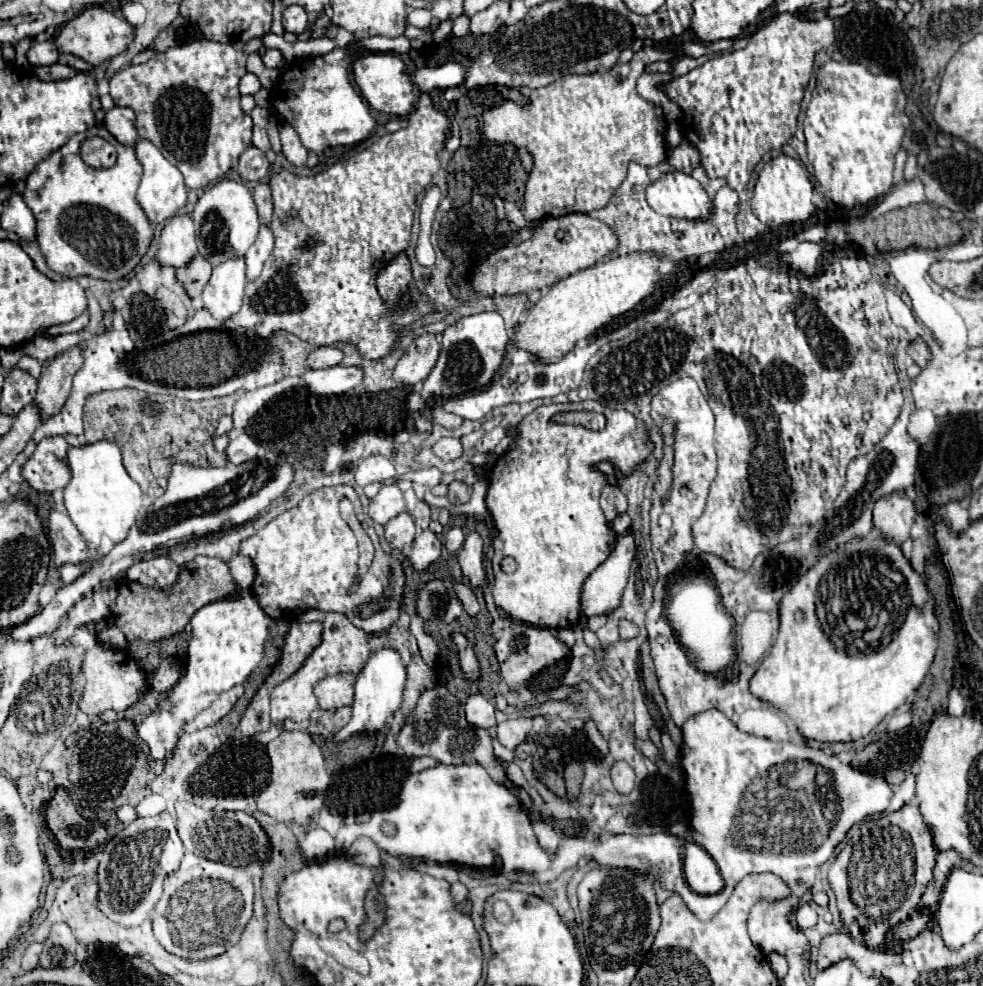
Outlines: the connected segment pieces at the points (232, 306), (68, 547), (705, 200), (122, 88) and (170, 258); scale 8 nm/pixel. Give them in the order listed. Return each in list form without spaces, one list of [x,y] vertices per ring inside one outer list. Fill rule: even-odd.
[[[230,258],[214,266],[212,278],[204,288],[204,308],[220,322],[228,320],[242,306],[246,286],[246,262],[244,258]]]
[[[50,510],[46,524],[48,524],[48,536],[52,540],[52,548],[54,548],[56,566],[62,566],[68,562],[78,564],[90,556],[90,548],[82,540],[78,528],[72,524],[68,514]]]
[[[664,172],[656,182],[646,186],[648,204],[664,216],[702,220],[710,216],[712,200],[692,176],[684,172]]]
[[[202,38],[184,46],[168,48],[166,52],[156,52],[148,62],[116,72],[110,78],[110,96],[116,106],[128,106],[134,110],[138,136],[150,140],[164,158],[182,172],[188,188],[206,188],[238,164],[238,156],[252,146],[252,120],[238,106],[238,82],[246,74],[244,64],[246,54],[234,44]]]
[[[178,214],[166,222],[160,234],[156,260],[162,266],[180,268],[196,254],[196,230],[188,214]]]

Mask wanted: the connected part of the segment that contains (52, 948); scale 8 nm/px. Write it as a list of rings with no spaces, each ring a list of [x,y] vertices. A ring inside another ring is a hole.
[[[64,922],[52,926],[48,940],[44,942],[44,950],[40,954],[42,968],[72,968],[76,964],[76,940],[70,928]]]

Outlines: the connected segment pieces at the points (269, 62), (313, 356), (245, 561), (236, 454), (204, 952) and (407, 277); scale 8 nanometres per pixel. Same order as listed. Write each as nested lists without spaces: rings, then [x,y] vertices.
[[[266,50],[262,62],[264,62],[266,68],[280,68],[280,64],[282,64],[282,54],[280,54],[278,50]]]
[[[324,346],[324,348],[316,348],[314,352],[310,352],[306,366],[308,368],[332,368],[332,366],[338,366],[340,360],[342,360],[342,352],[338,348]]]
[[[236,554],[234,558],[228,560],[228,566],[230,566],[230,574],[232,578],[238,582],[240,588],[248,590],[252,584],[254,584],[254,578],[256,578],[256,572],[254,572],[254,562],[244,556],[244,554]]]
[[[242,432],[230,442],[230,446],[226,448],[226,454],[232,464],[244,464],[248,460],[256,460],[258,444],[246,432]]]
[[[186,854],[180,868],[164,880],[162,898],[152,912],[154,934],[172,954],[182,958],[208,958],[226,952],[238,942],[244,926],[252,918],[254,884],[246,868],[212,862],[196,854]]]
[[[400,252],[376,278],[378,294],[392,304],[398,304],[402,296],[408,292],[408,284],[412,280],[412,268],[406,252]]]

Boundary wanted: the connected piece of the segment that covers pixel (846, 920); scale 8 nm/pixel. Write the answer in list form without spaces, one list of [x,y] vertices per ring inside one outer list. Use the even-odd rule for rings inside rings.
[[[906,804],[894,814],[878,816],[878,818],[866,818],[862,824],[856,824],[846,838],[846,846],[836,856],[836,862],[830,868],[828,880],[838,900],[838,910],[842,916],[842,924],[848,930],[848,934],[856,940],[866,944],[868,948],[880,946],[884,940],[884,934],[896,924],[908,918],[912,910],[920,904],[920,898],[926,890],[926,884],[932,878],[932,868],[936,864],[936,848],[930,828],[924,824],[920,808],[914,804]]]

